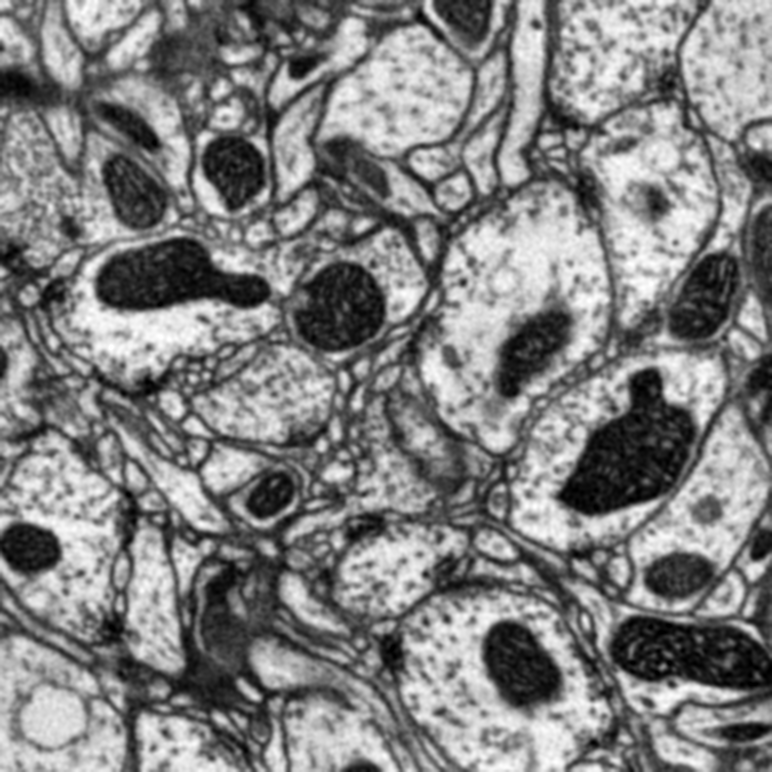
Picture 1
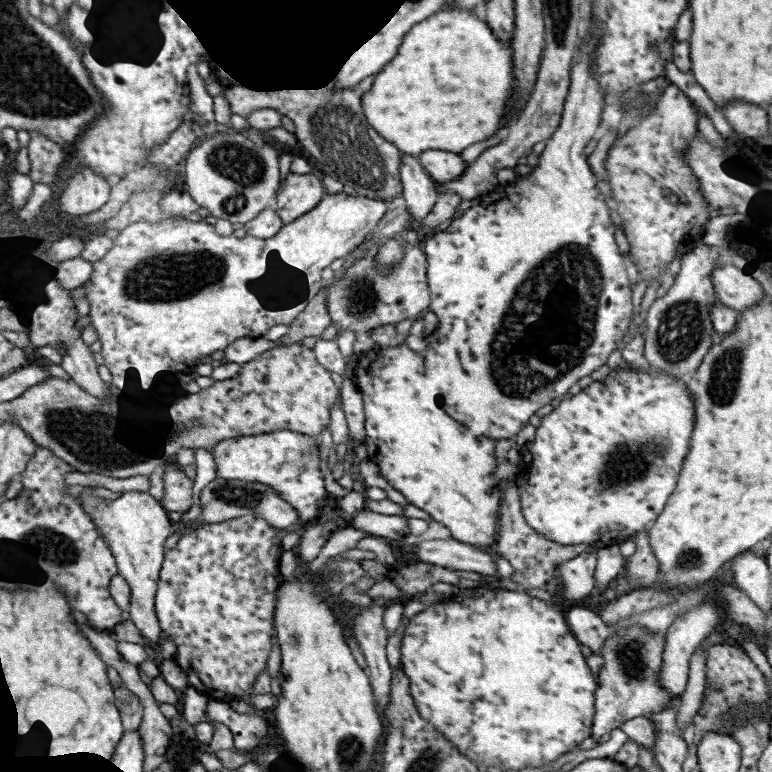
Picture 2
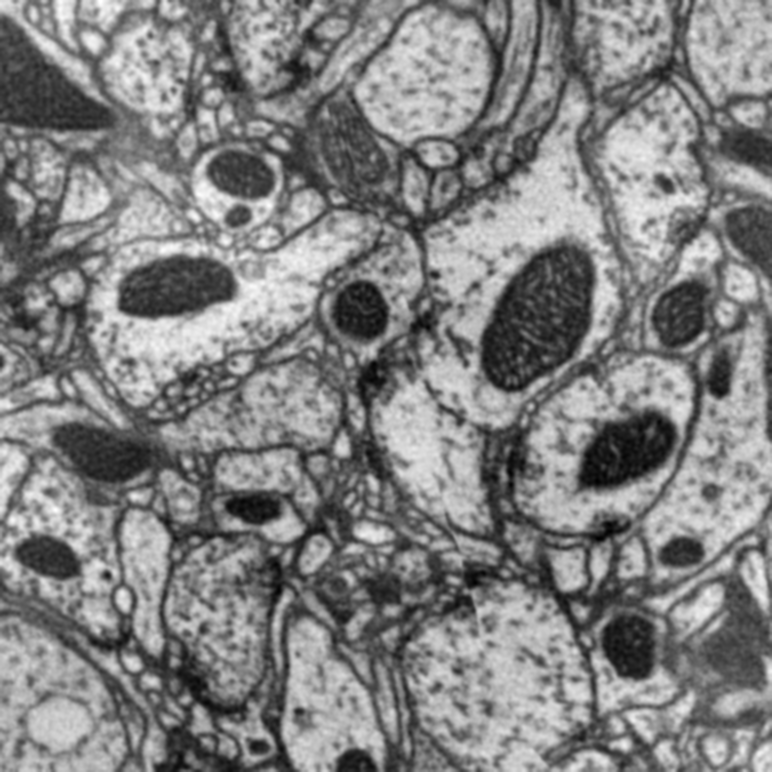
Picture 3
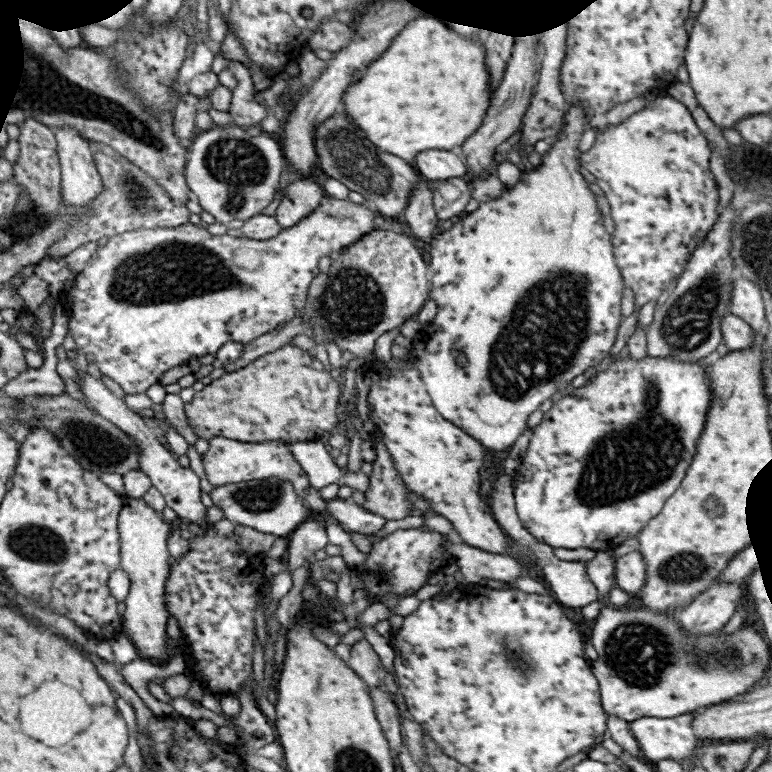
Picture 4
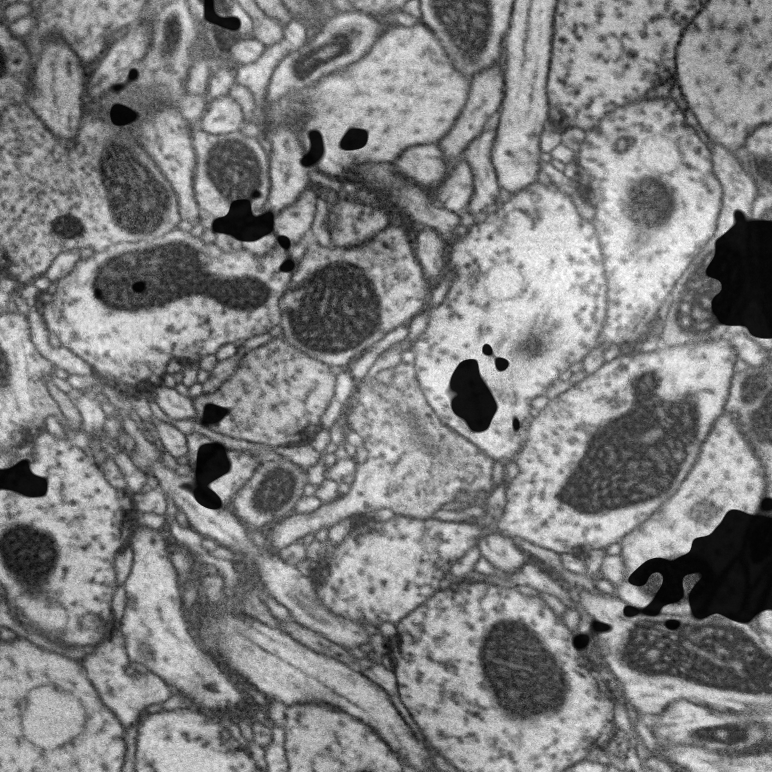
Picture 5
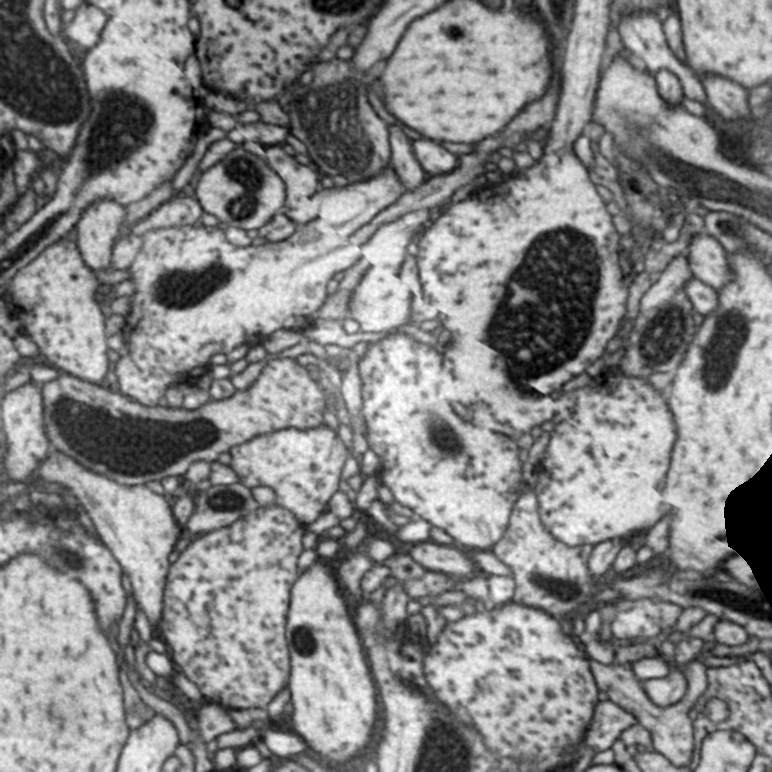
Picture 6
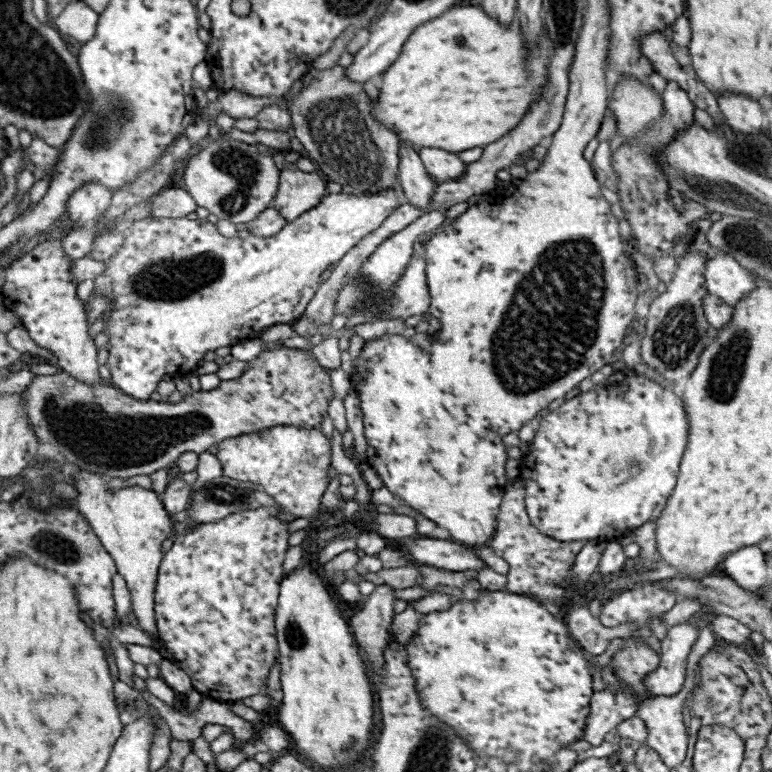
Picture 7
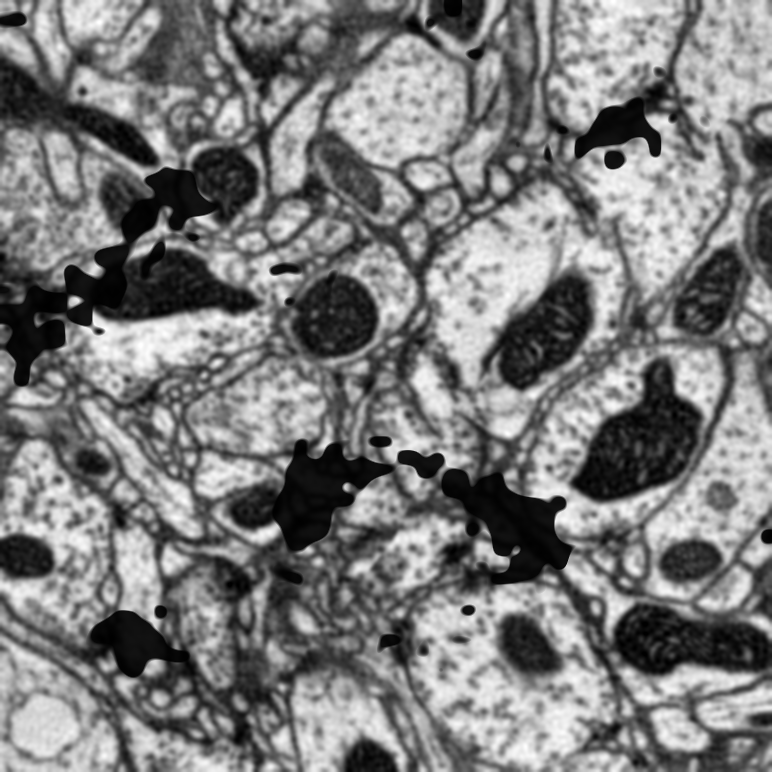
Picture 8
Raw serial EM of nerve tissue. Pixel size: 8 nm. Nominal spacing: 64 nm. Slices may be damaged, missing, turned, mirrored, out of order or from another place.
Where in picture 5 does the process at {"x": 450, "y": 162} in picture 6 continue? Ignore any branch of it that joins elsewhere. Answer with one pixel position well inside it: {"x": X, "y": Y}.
{"x": 424, "y": 164}

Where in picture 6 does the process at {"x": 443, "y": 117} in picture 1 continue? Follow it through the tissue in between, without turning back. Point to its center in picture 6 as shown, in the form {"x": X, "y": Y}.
{"x": 459, "y": 75}

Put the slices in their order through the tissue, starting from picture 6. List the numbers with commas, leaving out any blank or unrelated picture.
6, 7, 2, 3, 4, 8, 1, 5

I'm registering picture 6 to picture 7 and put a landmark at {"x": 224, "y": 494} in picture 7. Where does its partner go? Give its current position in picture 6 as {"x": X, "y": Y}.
{"x": 232, "y": 501}

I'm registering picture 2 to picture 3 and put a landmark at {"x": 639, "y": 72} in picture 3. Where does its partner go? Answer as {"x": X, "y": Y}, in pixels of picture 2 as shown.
{"x": 643, "y": 84}

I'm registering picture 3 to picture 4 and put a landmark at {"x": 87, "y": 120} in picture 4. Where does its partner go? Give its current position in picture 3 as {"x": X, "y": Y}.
{"x": 91, "y": 132}

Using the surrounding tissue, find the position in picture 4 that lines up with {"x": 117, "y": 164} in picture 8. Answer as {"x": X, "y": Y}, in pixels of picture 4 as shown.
{"x": 126, "y": 152}

